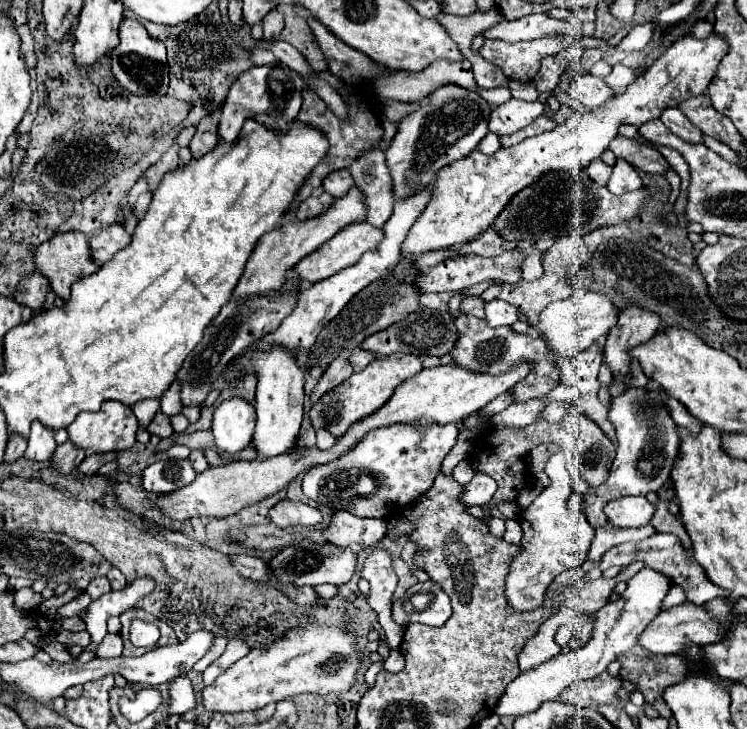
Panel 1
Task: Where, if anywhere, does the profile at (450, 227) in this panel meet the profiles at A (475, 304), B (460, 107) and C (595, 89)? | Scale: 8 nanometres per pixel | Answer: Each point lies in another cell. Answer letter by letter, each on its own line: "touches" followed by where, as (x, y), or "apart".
A: apart
B: touches (453, 162)
C: touches (600, 105)

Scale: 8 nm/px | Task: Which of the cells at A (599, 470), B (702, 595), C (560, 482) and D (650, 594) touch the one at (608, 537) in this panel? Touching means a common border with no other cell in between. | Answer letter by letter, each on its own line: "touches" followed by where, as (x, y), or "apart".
A: apart
B: touches (623, 542)
C: touches (590, 543)
D: apart

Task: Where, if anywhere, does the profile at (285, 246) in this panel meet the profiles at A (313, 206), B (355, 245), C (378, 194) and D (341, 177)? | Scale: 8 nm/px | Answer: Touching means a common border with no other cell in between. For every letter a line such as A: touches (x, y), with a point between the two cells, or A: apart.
A: touches (317, 214)
B: touches (326, 241)
C: touches (364, 200)
D: touches (345, 192)

